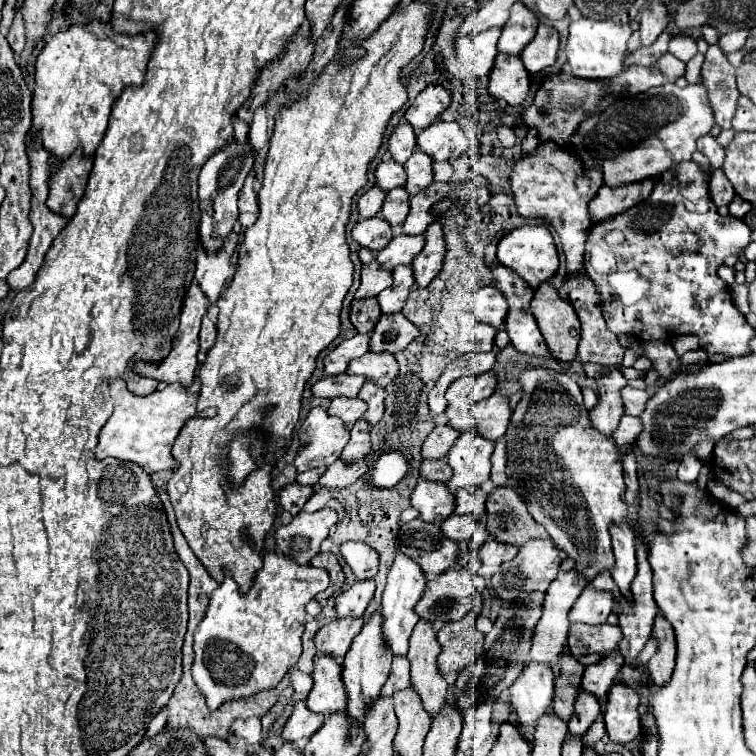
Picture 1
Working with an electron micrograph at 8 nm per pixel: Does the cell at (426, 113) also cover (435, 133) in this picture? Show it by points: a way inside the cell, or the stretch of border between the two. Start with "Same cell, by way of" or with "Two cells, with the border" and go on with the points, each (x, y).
Two cells, with the border (417, 132), (424, 130), (424, 128), (428, 128), (430, 124), (433, 124), (438, 119)

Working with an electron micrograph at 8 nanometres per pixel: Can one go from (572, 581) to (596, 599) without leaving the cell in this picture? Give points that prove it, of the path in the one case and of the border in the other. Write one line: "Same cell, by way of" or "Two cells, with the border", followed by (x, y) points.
Two cells, with the border (571, 623), (569, 621), (570, 610), (584, 591), (584, 588), (589, 585)

